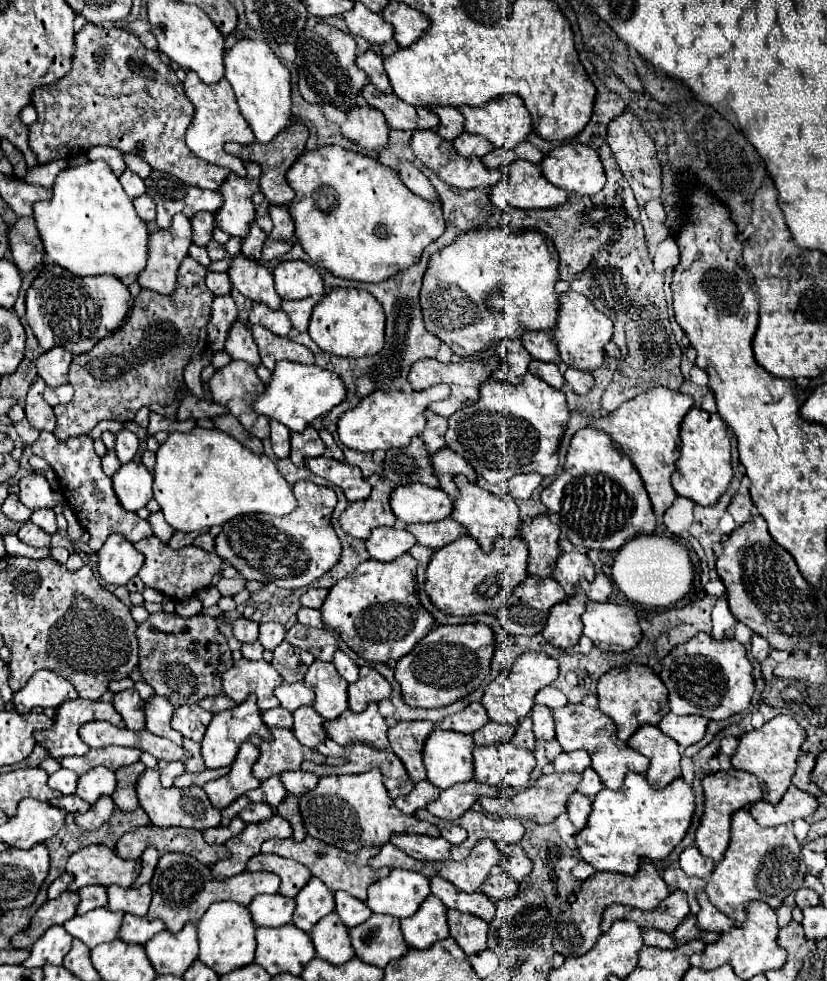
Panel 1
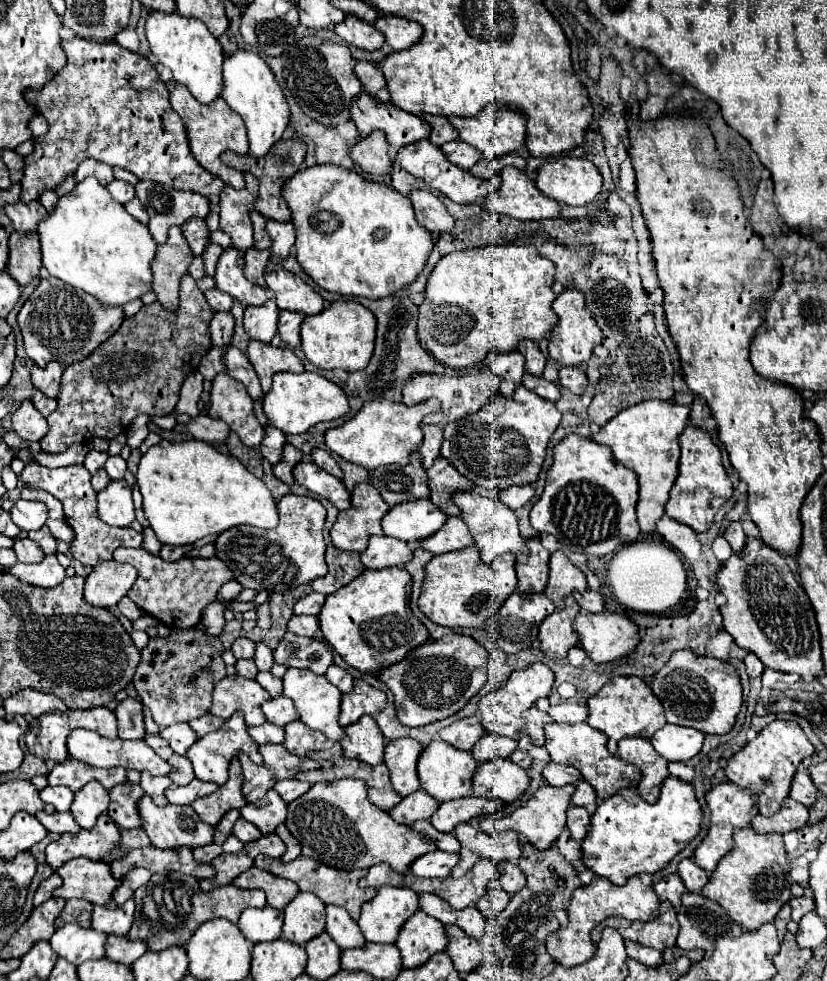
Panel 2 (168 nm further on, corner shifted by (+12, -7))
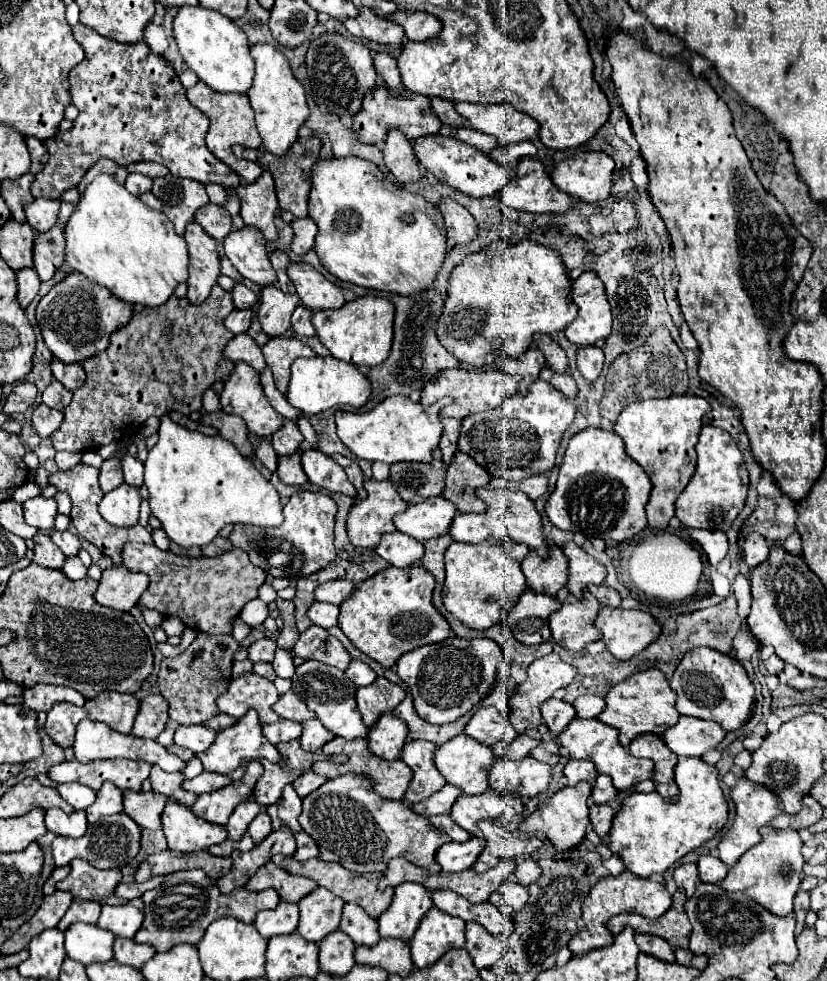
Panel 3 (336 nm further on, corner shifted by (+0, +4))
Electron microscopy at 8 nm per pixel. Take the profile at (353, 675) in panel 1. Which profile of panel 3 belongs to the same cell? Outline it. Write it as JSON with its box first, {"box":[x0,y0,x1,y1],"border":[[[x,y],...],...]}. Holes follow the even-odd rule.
{"box":[346,659,376,687],"border":[[[352,659],[348,669],[346,669],[346,675],[350,681],[354,681],[358,687],[364,687],[364,685],[370,685],[374,679],[376,679],[376,673],[366,665],[362,663],[360,659]]]}

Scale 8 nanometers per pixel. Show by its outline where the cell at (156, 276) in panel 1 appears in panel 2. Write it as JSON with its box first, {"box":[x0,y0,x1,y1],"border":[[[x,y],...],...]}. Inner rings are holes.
{"box":[152,226,194,310],"border":[[[172,226],[170,232],[168,232],[168,242],[158,246],[158,252],[156,252],[156,258],[154,258],[154,264],[152,264],[152,270],[154,270],[152,286],[154,286],[154,292],[158,294],[158,302],[166,310],[178,310],[178,306],[180,306],[180,278],[184,274],[188,274],[192,258],[194,258],[194,254],[192,254],[182,230]]]}

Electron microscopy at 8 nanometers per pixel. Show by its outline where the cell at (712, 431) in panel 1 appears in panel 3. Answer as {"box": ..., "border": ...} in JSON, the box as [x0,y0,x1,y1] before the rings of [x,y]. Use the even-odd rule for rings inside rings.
{"box":[676,425,748,531],"border":[[[712,425],[702,427],[700,439],[696,443],[696,453],[696,471],[676,501],[676,517],[686,527],[726,531],[744,507],[748,491],[748,471],[744,465],[744,457],[738,451],[730,433]]]}

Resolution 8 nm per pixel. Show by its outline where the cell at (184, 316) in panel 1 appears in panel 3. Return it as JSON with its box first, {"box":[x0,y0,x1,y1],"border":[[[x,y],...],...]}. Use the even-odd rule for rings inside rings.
{"box":[50,283,234,451],"border":[[[218,283],[212,287],[208,299],[202,305],[190,305],[188,299],[172,295],[160,307],[146,307],[136,313],[126,327],[120,327],[110,339],[108,351],[94,355],[82,363],[86,371],[86,381],[74,391],[72,403],[64,407],[64,421],[56,433],[50,435],[56,451],[90,451],[86,447],[98,447],[110,441],[124,441],[126,437],[140,431],[142,423],[150,415],[164,415],[168,411],[178,411],[190,415],[202,409],[202,393],[214,381],[226,381],[232,371],[232,361],[222,357],[224,345],[234,337],[226,327],[224,319],[234,309],[232,297]]]}

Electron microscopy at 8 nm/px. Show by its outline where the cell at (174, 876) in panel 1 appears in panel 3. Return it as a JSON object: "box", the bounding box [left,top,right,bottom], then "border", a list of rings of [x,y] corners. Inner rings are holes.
{"box":[134,869,280,951],"border":[[[200,869],[190,871],[176,871],[162,877],[160,887],[146,891],[142,895],[144,901],[144,923],[140,931],[134,935],[134,941],[138,943],[150,943],[156,947],[156,951],[168,951],[178,943],[192,943],[198,945],[202,939],[206,927],[222,915],[234,915],[236,919],[242,919],[244,923],[252,923],[256,913],[260,909],[272,909],[278,905],[280,897],[276,889],[264,889],[264,891],[250,891],[246,887],[238,887],[228,895],[222,895],[220,889],[208,875]]]}

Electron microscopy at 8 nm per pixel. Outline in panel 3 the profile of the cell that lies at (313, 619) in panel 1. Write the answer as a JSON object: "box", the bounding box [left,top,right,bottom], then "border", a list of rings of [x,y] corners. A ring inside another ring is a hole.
{"box":[308,601,338,629],"border":[[[314,601],[312,607],[308,609],[308,617],[314,625],[320,625],[324,629],[336,625],[336,617],[338,617],[338,607],[336,605],[330,605],[330,603],[318,603]]]}

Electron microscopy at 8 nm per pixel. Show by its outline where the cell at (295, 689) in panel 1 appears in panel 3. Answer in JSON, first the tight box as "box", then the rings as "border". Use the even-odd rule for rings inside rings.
{"box":[274,691,314,723],"border":[[[294,691],[280,695],[280,699],[274,703],[274,711],[282,719],[290,719],[290,721],[298,721],[298,723],[314,717],[314,713],[306,707],[304,701],[300,701],[300,697]]]}

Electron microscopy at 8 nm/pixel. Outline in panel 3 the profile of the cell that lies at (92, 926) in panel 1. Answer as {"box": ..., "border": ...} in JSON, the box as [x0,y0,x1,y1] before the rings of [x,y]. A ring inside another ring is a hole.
{"box":[66,923,114,965],"border":[[[74,923],[66,931],[66,955],[84,965],[110,961],[114,957],[114,935],[108,929],[88,923]]]}

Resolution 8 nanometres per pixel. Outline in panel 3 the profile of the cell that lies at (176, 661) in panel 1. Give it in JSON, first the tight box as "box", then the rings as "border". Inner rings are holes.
{"box":[156,633,238,725],"border":[[[198,633],[188,651],[182,653],[180,661],[174,661],[170,657],[162,659],[156,683],[160,695],[170,705],[168,709],[170,719],[174,719],[178,725],[192,725],[192,723],[204,723],[206,719],[210,719],[210,715],[218,713],[216,699],[228,689],[228,683],[232,679],[232,663],[236,649],[238,641],[232,635]]]}

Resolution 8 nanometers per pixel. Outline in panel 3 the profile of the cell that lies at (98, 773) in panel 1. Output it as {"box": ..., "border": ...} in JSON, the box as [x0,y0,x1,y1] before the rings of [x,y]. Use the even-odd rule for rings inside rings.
{"box":[86,783,122,823],"border":[[[104,783],[96,793],[96,801],[86,809],[88,823],[96,823],[100,817],[114,815],[122,811],[122,791],[114,783]]]}

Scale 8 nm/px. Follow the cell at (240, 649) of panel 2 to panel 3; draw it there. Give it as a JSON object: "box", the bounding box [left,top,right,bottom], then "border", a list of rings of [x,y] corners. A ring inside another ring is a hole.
{"box":[248,637,276,661],"border":[[[262,637],[256,639],[250,647],[248,647],[248,659],[250,661],[272,661],[274,659],[274,649],[276,649],[276,641]]]}

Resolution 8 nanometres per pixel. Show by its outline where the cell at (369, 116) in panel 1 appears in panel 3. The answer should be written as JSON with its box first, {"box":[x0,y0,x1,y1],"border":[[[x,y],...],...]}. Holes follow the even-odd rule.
{"box":[382,129,422,183],"border":[[[396,129],[388,131],[386,143],[382,147],[382,155],[384,155],[386,167],[400,183],[414,183],[416,179],[422,177],[422,171],[416,161],[416,155],[412,151],[412,145],[408,139],[404,143],[404,135],[400,131],[396,131]]]}

